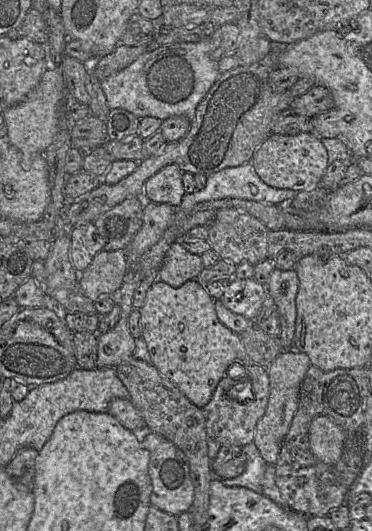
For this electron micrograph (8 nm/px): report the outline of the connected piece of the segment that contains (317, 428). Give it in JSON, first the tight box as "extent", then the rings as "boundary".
{"extent":[308,415,345,464],"boundary":[[[317,415],[311,420],[308,438],[310,449],[318,460],[335,464],[341,457],[345,432],[327,415]]]}

